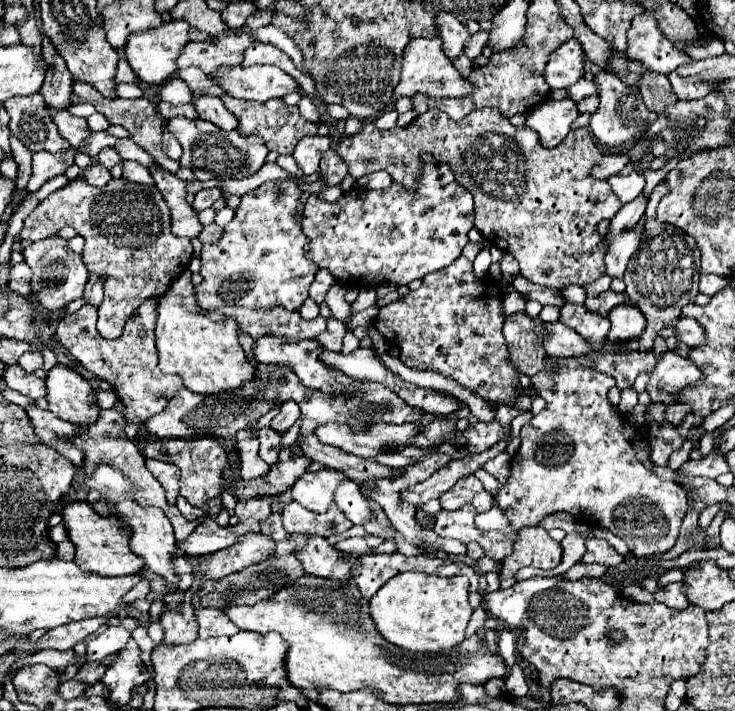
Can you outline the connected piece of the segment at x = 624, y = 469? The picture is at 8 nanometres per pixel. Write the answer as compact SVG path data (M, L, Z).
M558 358L554 362L562 364L556 372L550 372L550 368L544 366L544 370L532 376L532 386L546 400L546 410L522 428L522 444L512 458L510 476L506 484L498 488L498 494L494 494L494 502L508 518L510 530L516 532L522 526L538 526L554 512L570 512L576 520L586 522L588 526L600 526L614 532L636 556L652 556L670 550L688 510L686 492L676 482L658 478L652 468L646 468L638 460L634 444L624 436L624 432L638 432L638 426L632 424L628 416L620 414L606 396L616 384L614 378L582 368L576 358Z

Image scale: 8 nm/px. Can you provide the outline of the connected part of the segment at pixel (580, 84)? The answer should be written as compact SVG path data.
M586 74L574 86L568 88L568 98L574 102L580 102L586 96L594 96L594 94L598 94L598 84L594 82L594 76L586 76Z

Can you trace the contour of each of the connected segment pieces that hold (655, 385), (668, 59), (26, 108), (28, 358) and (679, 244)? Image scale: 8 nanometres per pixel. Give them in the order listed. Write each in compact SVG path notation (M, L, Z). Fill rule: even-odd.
M668 350L654 366L646 392L652 402L674 404L686 386L694 386L702 378L702 370L690 360Z
M646 10L644 14L632 20L628 30L628 58L642 64L650 72L670 74L676 68L690 64L692 58L676 48L658 28L654 12Z
M42 94L14 96L6 100L4 106L10 114L8 128L30 152L64 152L70 148L70 144L58 134L58 128L54 128Z
M26 352L26 354L18 360L18 364L20 364L26 372L34 372L34 370L42 368L42 354L40 354L40 352Z
M661 182L651 193L646 206L646 226L642 234L642 244L638 252L630 258L628 270L624 274L626 294L634 306L642 310L648 320L644 334L640 336L638 352L648 354L652 352L654 338L662 328L674 326L680 320L682 306L690 304L698 296L698 276L700 276L700 250L692 236L682 232L680 228L658 222L656 218L657 206L662 196L669 192L665 182Z

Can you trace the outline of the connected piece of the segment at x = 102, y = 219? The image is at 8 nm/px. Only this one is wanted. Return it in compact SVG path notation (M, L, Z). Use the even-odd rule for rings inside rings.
M82 178L72 180L34 208L24 220L20 240L44 240L66 226L76 228L86 240L82 258L88 270L106 272L104 298L98 312L98 332L104 338L118 338L132 312L142 302L164 296L192 260L190 240L170 232L170 210L158 188L134 184L126 178L112 178L104 188L90 186Z

